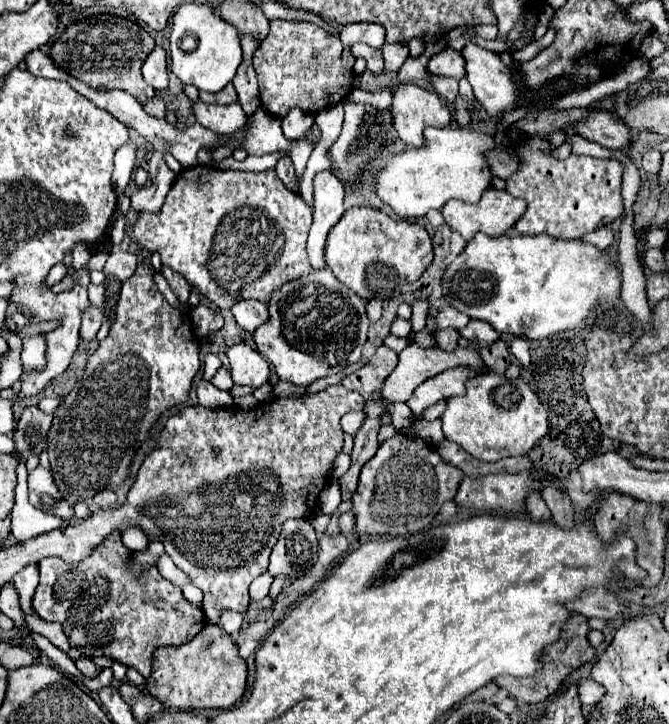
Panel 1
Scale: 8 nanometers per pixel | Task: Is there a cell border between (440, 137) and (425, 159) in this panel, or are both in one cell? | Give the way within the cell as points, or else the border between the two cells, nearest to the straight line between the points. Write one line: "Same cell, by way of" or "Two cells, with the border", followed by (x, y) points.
Same cell, by way of (444, 147)

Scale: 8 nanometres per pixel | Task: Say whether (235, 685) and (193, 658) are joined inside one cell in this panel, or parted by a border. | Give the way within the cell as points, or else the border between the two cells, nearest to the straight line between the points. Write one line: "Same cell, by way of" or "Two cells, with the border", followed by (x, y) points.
Same cell, by way of (230, 676)

